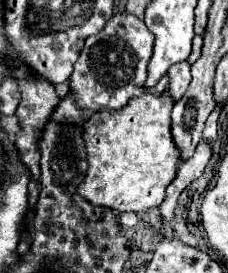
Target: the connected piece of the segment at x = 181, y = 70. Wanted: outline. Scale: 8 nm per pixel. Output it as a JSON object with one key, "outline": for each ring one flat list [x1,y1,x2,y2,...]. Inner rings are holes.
{"outline":[[176,63,176,67,168,69,168,93,172,101,180,101,190,85,190,63]]}

